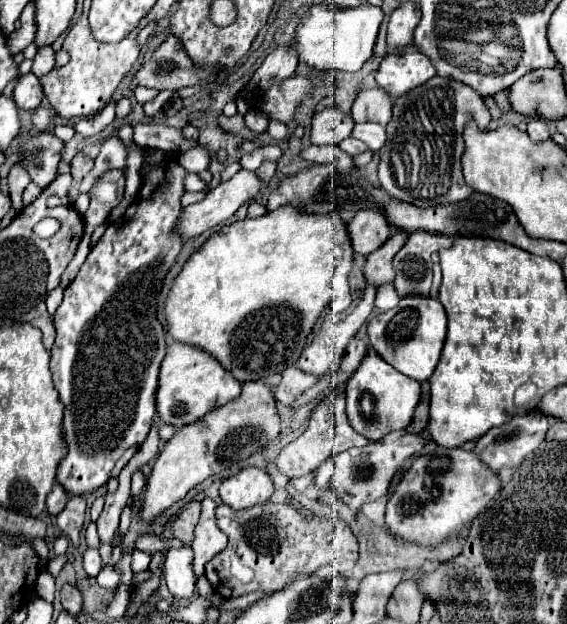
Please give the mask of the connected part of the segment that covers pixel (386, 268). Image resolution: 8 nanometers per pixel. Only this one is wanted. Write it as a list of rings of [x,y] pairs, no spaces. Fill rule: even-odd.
[[[394,231],[392,237],[378,251],[368,255],[366,265],[364,265],[364,277],[366,277],[368,283],[384,285],[384,283],[394,281],[392,259],[402,249],[406,239],[408,239],[408,235],[402,235],[402,231]]]

